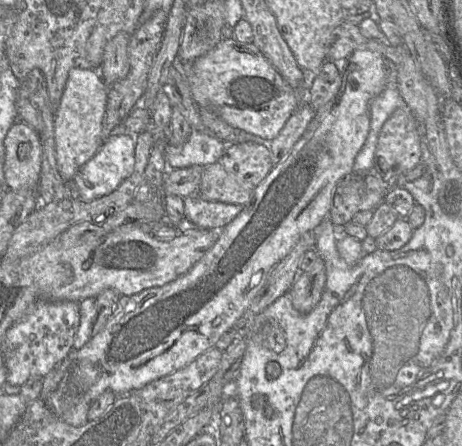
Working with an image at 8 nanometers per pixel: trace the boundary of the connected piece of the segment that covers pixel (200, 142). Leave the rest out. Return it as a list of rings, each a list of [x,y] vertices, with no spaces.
[[[193,130],[187,141],[176,146],[168,142],[165,157],[168,169],[206,166],[220,162],[227,144],[206,131]]]

